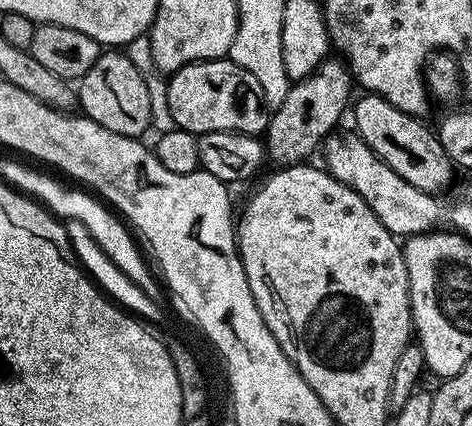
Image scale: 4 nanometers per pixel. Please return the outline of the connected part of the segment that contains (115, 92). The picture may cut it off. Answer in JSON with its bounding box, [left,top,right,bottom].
[78,52,152,138]

